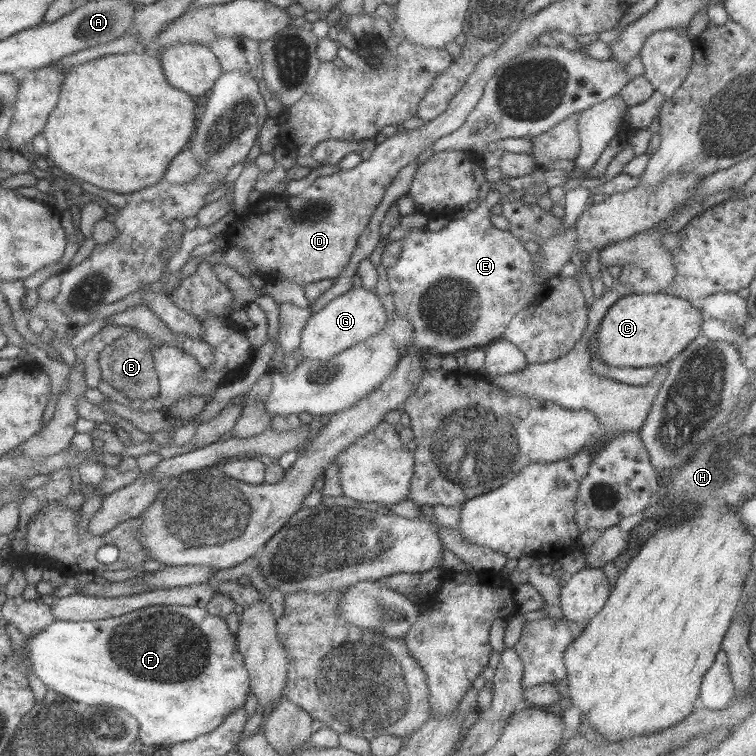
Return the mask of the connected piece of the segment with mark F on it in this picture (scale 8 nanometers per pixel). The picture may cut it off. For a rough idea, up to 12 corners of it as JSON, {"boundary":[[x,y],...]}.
{"boundary":[[145,606],[55,620],[15,654],[146,748],[244,707],[226,619]]}

